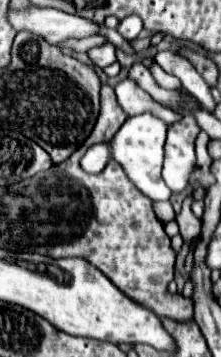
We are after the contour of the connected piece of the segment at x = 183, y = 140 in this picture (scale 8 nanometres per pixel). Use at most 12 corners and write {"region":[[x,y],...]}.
{"region":[[179,108],[183,120],[169,126],[162,178],[177,194],[195,164],[201,128]]}

